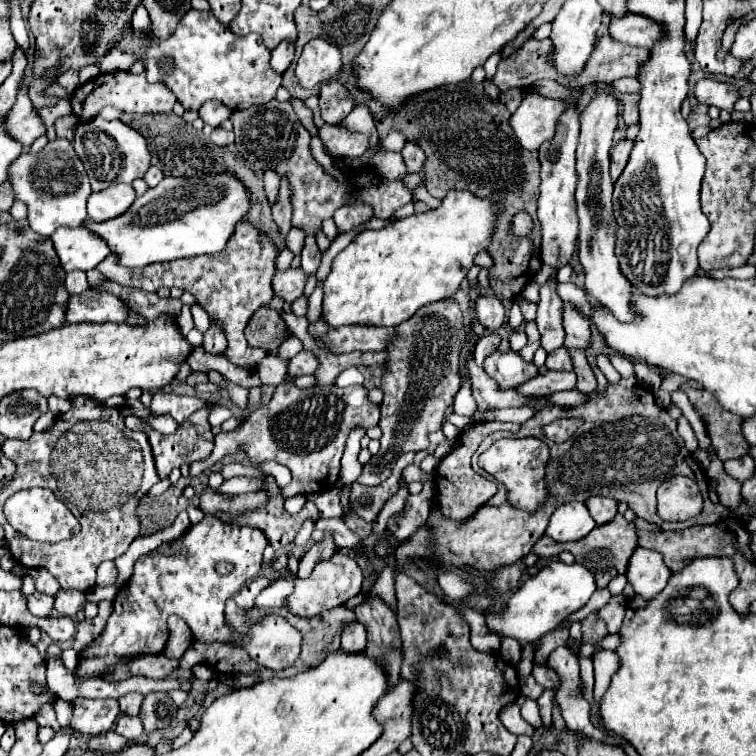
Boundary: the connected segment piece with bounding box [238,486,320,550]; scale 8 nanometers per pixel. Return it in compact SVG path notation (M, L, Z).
M272 486L268 492L268 504L254 512L246 512L246 514L242 512L238 516L238 524L248 524L248 526L252 524L252 526L260 528L266 534L266 538L270 540L270 544L276 550L282 550L284 546L294 542L304 520L316 522L320 518L320 512L314 506L314 502L306 502L304 510L296 516L286 514L282 504L284 504L284 498L280 494L280 488Z

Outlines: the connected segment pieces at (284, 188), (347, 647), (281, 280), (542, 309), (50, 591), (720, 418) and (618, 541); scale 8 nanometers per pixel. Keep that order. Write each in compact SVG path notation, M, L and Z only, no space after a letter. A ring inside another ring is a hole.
M280 182L280 196L276 200L276 204L272 206L272 218L280 230L282 236L288 234L288 230L292 228L290 220L292 220L292 202L290 202L290 194L288 194L288 182Z
M360 622L350 624L342 632L342 650L346 654L362 654L366 650L366 630Z
M288 268L284 272L276 272L272 278L272 288L274 294L280 296L284 302L294 302L298 296L302 296L304 292L304 284L306 284L306 274L302 268Z
M556 280L544 284L540 288L536 324L540 330L540 346L546 350L546 354L558 350L564 344L566 332L562 328L562 308L564 304L556 298Z
M32 568L32 570L28 570L28 574L34 578L38 592L48 594L48 596L56 596L56 592L60 590L60 586L56 586L56 578L52 578L52 574L48 574L48 570Z
M684 384L682 390L688 394L696 412L702 416L708 436L718 450L718 458L724 462L730 458L744 456L750 446L740 434L742 418L732 412L726 412L706 390L696 390L688 384Z
M616 514L610 522L596 526L586 538L576 540L576 542L556 542L548 536L540 538L540 542L536 542L536 546L532 548L532 552L536 552L540 558L556 558L562 550L568 550L574 554L576 562L586 566L588 570L592 570L594 580L596 580L596 588L604 588L614 576L624 574L626 566L628 566L628 558L632 556L632 550L638 546L638 536L636 536L636 526L632 522L628 522L622 514Z

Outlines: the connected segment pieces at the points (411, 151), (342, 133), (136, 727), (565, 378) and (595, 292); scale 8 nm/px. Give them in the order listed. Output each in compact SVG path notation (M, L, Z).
M406 142L404 150L402 150L402 156L404 156L404 162L408 166L408 172L420 172L422 166L424 166L424 152L418 144L412 144L412 142Z
M326 124L318 130L318 136L332 158L360 158L368 150L368 136L340 126Z
M120 716L116 720L116 728L114 728L120 736L128 738L128 740L136 740L142 732L144 732L144 726L142 726L142 720L138 716Z
M548 370L546 374L538 374L536 378L528 380L524 386L518 386L520 392L532 396L550 396L560 390L576 388L576 374L572 372L554 372Z
M596 92L592 102L580 116L580 144L576 150L576 202L578 202L578 218L580 218L580 236L578 236L578 258L586 272L586 290L596 302L604 302L612 314L620 320L632 318L632 310L628 310L628 294L632 294L630 282L620 276L616 266L616 226L612 226L612 180L608 174L610 164L610 148L612 134L618 124L618 100L614 96Z

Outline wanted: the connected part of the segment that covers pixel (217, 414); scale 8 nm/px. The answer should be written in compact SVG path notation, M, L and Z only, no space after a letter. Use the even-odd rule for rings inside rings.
M218 405L211 410L208 421L212 427L221 426L222 423L231 417L231 409L227 409L224 406Z

